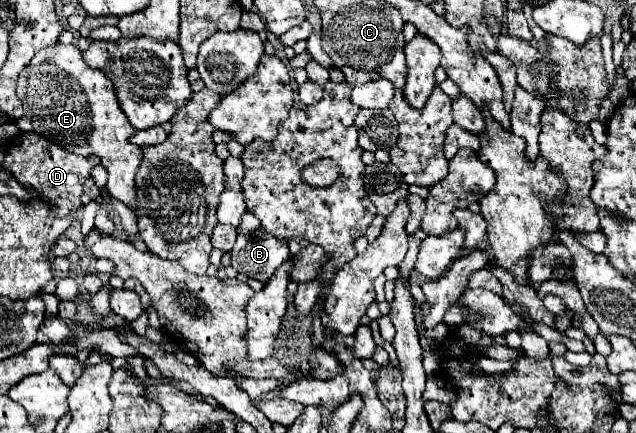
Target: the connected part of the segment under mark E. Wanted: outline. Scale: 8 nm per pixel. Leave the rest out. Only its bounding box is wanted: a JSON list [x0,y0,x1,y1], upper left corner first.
[16,42,142,216]

